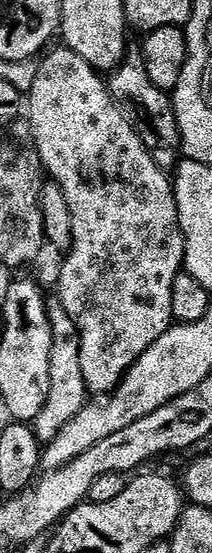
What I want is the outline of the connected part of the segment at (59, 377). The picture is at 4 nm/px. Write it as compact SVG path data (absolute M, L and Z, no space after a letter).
M53 298L48 301L49 321L51 322L51 334L53 335L53 345L51 346L51 390L47 393L47 402L43 405L39 418L31 421L33 433L39 438L42 446L51 443L55 438L59 438L59 430L79 414L90 399L91 393L87 382L83 378L83 362L79 359L81 349L81 339L79 330L67 314L67 310L61 305L60 299Z

